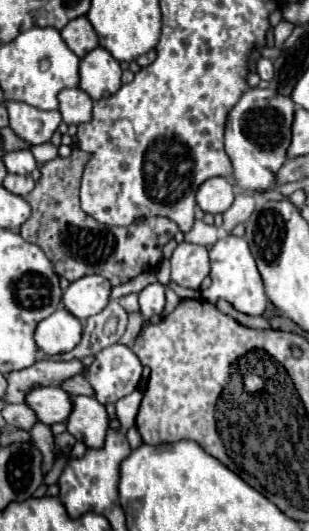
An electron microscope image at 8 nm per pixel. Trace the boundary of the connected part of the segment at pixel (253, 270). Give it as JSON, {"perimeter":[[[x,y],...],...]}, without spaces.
{"perimeter":[[[227,235],[227,237],[219,239],[209,251],[209,263],[211,263],[209,275],[211,275],[213,283],[207,291],[203,291],[203,299],[207,299],[209,303],[215,303],[217,299],[227,299],[237,311],[247,313],[247,315],[265,313],[265,307],[267,307],[265,287],[263,287],[261,275],[257,271],[255,259],[253,259],[245,239],[235,237],[235,235]]]}

